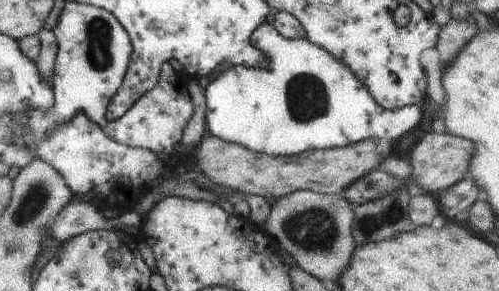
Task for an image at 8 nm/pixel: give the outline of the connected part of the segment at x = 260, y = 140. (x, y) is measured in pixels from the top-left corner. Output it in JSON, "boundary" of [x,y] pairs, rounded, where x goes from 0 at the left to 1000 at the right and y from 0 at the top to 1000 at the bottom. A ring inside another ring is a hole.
{"boundary":[[[541,69],[523,79],[507,107],[501,144],[529,189],[535,213],[533,237],[467,227],[451,237],[409,306],[415,457],[447,485],[493,505],[515,526],[585,536],[743,478],[772,478],[792,495],[808,457],[824,450],[844,416],[844,375],[836,364],[806,368],[788,381],[770,378],[687,213],[615,131],[581,137],[567,127],[543,86]]]}

